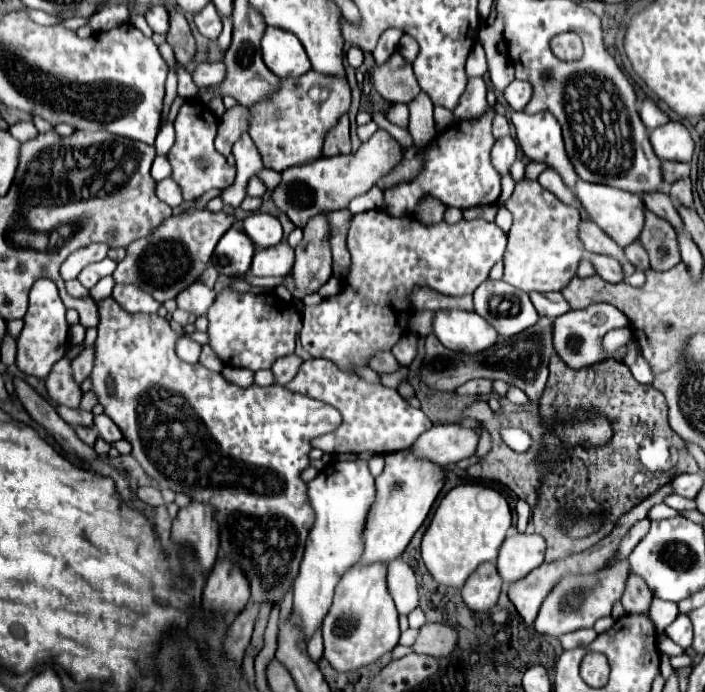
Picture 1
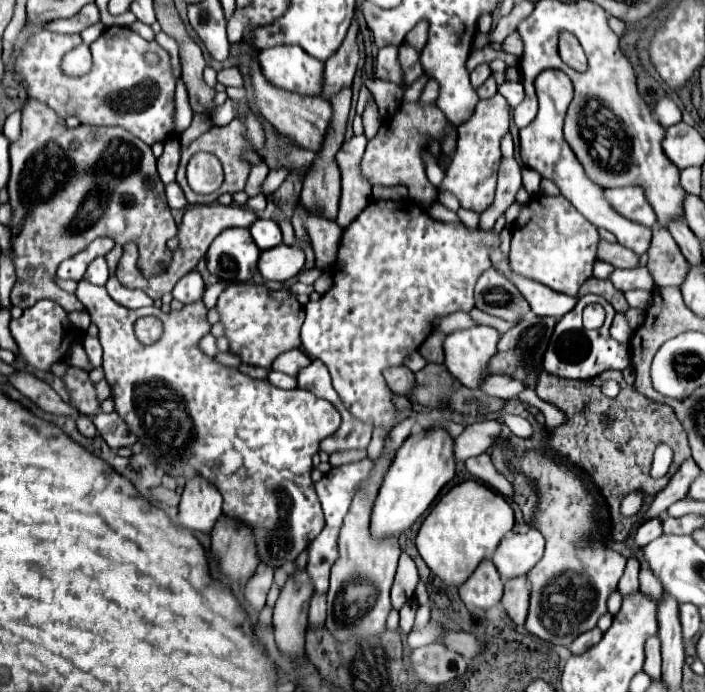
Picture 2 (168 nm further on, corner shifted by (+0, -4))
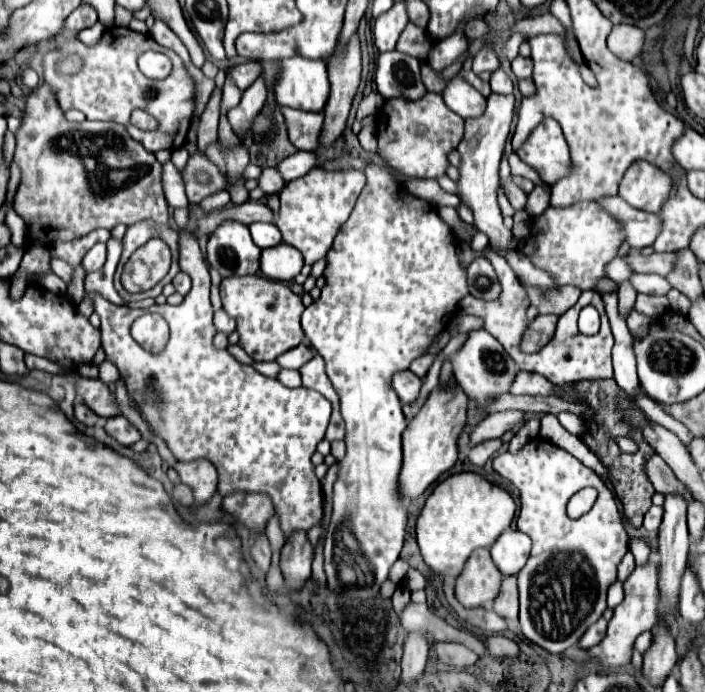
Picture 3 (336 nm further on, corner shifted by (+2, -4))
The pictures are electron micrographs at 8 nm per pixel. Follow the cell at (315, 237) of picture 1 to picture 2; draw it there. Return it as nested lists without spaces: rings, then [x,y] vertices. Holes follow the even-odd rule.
[[[345,87],[343,91],[339,91],[335,97],[331,97],[331,107],[333,107],[333,117],[331,117],[331,127],[327,129],[327,137],[323,139],[321,149],[317,151],[315,161],[311,163],[309,171],[305,173],[303,179],[303,191],[299,195],[301,203],[311,207],[311,209],[323,209],[325,217],[329,221],[335,221],[337,217],[337,209],[339,209],[339,197],[341,197],[341,175],[339,175],[339,167],[335,163],[335,153],[341,149],[343,137],[345,137],[345,125],[347,125],[347,117],[349,117],[349,105],[351,105],[351,87]]]

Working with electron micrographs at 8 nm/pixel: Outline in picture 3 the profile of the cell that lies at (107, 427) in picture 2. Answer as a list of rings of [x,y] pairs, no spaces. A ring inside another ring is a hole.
[[[115,415],[115,417],[105,419],[105,431],[109,437],[113,437],[117,443],[121,443],[125,447],[129,447],[141,439],[139,431],[123,415]]]

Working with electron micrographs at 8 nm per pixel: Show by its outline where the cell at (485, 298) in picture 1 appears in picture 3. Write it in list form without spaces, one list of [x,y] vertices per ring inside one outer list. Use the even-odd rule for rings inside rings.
[[[485,257],[475,259],[469,267],[467,267],[467,275],[469,275],[469,293],[477,299],[483,301],[495,301],[499,299],[501,293],[501,283],[497,281],[495,269],[493,265],[489,265],[489,261]]]

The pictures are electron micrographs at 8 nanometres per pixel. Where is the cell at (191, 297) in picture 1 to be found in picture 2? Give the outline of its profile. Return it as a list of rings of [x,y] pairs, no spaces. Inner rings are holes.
[[[197,271],[187,273],[185,277],[181,277],[173,289],[173,297],[179,299],[181,303],[191,303],[203,297],[205,291],[205,283],[201,279],[201,275]]]

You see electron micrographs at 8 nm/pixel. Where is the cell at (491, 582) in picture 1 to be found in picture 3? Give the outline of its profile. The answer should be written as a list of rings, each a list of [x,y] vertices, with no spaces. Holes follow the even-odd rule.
[[[475,549],[457,577],[455,597],[465,607],[485,607],[497,597],[501,579],[503,575],[495,567],[489,549]]]

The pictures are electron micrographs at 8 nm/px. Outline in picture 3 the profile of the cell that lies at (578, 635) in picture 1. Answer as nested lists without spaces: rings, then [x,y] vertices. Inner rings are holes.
[[[601,617],[601,621],[593,623],[593,627],[587,629],[587,633],[581,637],[581,641],[577,643],[577,647],[579,649],[591,649],[593,645],[597,645],[605,637],[605,629],[607,629],[607,621]]]

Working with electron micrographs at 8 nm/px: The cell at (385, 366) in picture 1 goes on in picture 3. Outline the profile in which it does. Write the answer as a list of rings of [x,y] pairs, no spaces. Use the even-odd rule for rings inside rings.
[[[399,371],[393,375],[393,389],[397,391],[401,403],[413,403],[419,397],[421,379],[411,371]]]

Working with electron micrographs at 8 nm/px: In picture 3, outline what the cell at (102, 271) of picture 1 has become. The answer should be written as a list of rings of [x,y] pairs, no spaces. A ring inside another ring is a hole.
[[[97,243],[93,249],[87,251],[87,255],[83,257],[81,265],[83,265],[83,269],[87,273],[91,273],[91,271],[101,269],[103,263],[105,263],[105,243]]]

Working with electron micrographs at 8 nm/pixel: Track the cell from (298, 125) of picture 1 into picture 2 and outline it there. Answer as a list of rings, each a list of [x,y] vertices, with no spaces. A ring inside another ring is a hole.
[[[357,15],[351,21],[351,27],[347,31],[347,37],[343,39],[343,45],[331,55],[331,59],[325,61],[325,85],[323,85],[323,97],[329,99],[343,87],[353,83],[353,75],[359,61],[359,45],[357,45],[357,33],[359,33],[359,21]]]

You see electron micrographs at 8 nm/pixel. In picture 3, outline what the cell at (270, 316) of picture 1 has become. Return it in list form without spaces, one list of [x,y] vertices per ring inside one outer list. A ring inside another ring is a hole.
[[[257,275],[227,277],[221,281],[221,301],[227,315],[237,321],[237,345],[245,349],[253,361],[275,361],[281,353],[297,347],[305,339],[299,323],[305,309],[301,297],[281,281],[271,281]]]

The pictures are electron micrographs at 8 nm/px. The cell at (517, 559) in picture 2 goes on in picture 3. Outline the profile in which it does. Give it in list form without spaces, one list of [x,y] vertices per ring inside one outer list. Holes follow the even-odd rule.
[[[507,529],[491,547],[491,557],[503,575],[517,575],[525,567],[531,553],[531,539],[521,533]]]

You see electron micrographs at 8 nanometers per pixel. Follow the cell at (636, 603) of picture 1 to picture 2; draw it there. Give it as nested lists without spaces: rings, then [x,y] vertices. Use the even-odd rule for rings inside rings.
[[[629,557],[629,559],[627,559],[625,573],[623,573],[623,577],[621,577],[617,589],[619,589],[623,595],[633,593],[635,589],[639,589],[639,579],[637,579],[637,575],[639,575],[639,561],[637,561],[635,557]]]

